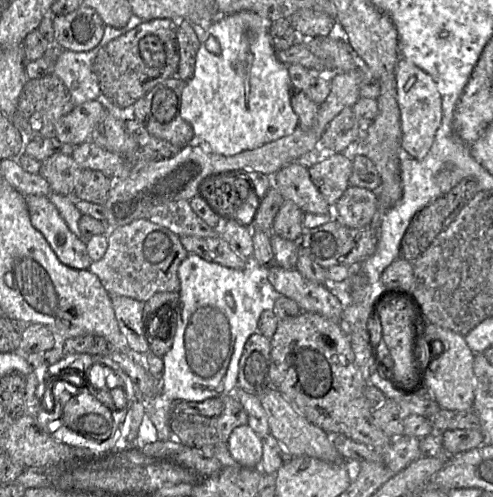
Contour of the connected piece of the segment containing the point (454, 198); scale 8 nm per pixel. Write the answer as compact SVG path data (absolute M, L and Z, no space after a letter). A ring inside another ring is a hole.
M466 177L447 194L417 212L402 238L400 257L413 263L477 192L477 180Z

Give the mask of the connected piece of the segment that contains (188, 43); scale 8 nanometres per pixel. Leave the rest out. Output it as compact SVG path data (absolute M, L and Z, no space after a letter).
M179 21L177 23L177 46L180 60L176 77L184 81L193 77L200 45L192 24L189 21Z

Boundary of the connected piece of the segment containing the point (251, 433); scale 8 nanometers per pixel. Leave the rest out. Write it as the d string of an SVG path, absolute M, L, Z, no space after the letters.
M249 425L235 428L227 445L232 458L238 465L259 469L263 453L262 439Z

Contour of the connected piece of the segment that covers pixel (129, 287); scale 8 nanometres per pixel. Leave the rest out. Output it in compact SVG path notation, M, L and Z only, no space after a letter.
M137 219L110 229L107 239L104 256L92 262L88 269L99 278L110 296L126 296L146 303L158 292L179 293L178 268L189 253L177 234L147 219Z

